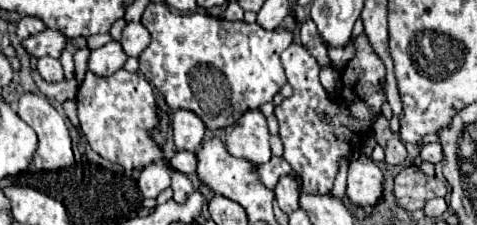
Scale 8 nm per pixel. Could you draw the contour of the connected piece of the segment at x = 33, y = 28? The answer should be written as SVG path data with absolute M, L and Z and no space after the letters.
M23 18L23 20L17 24L17 36L25 40L25 38L41 32L43 28L45 28L45 24L43 24L39 18Z

